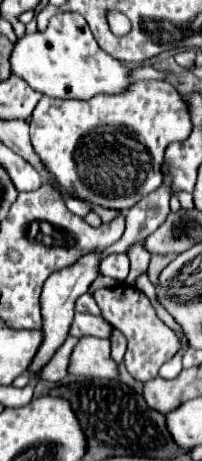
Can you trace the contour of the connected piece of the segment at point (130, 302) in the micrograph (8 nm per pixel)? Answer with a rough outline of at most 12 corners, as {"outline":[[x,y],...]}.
{"outline":[[133,286],[93,294],[129,342],[125,368],[147,382],[177,350],[177,336]]}

